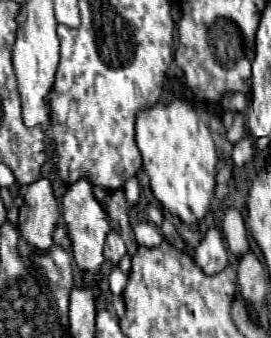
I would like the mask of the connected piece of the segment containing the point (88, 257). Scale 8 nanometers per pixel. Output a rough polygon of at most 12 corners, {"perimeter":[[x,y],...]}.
{"perimeter":[[83,180],[63,196],[81,272],[101,272],[107,214]]}

